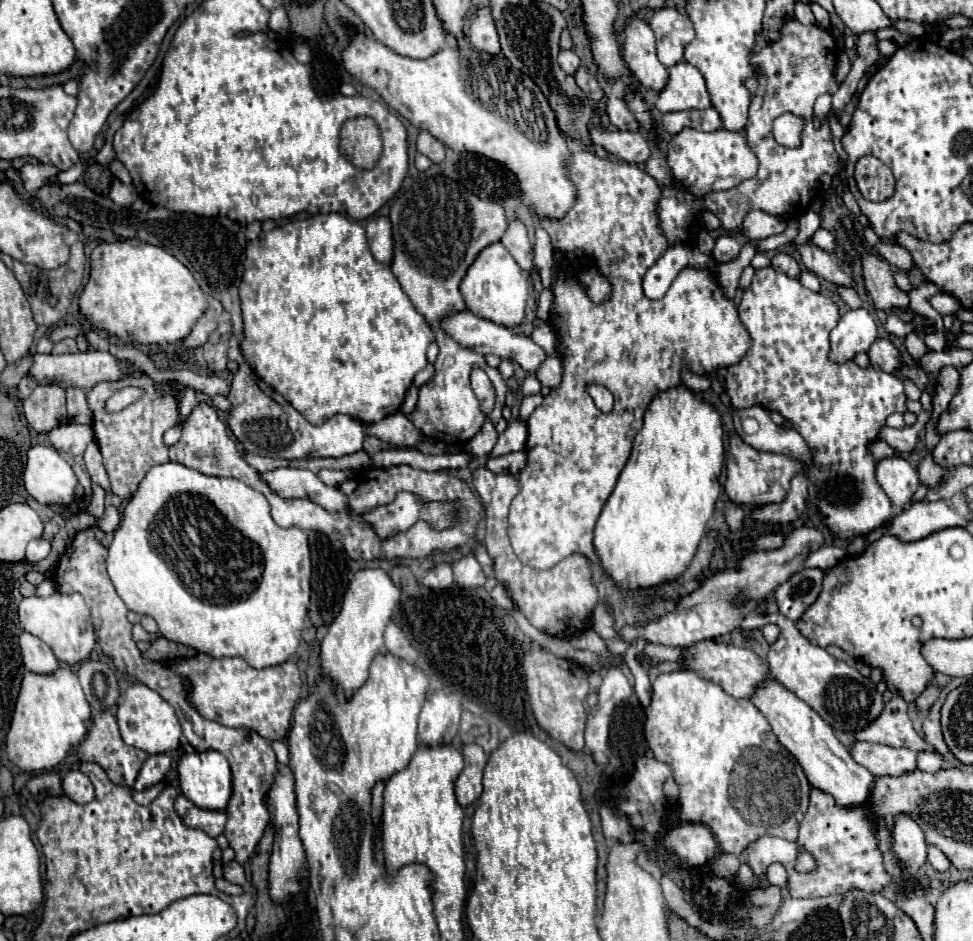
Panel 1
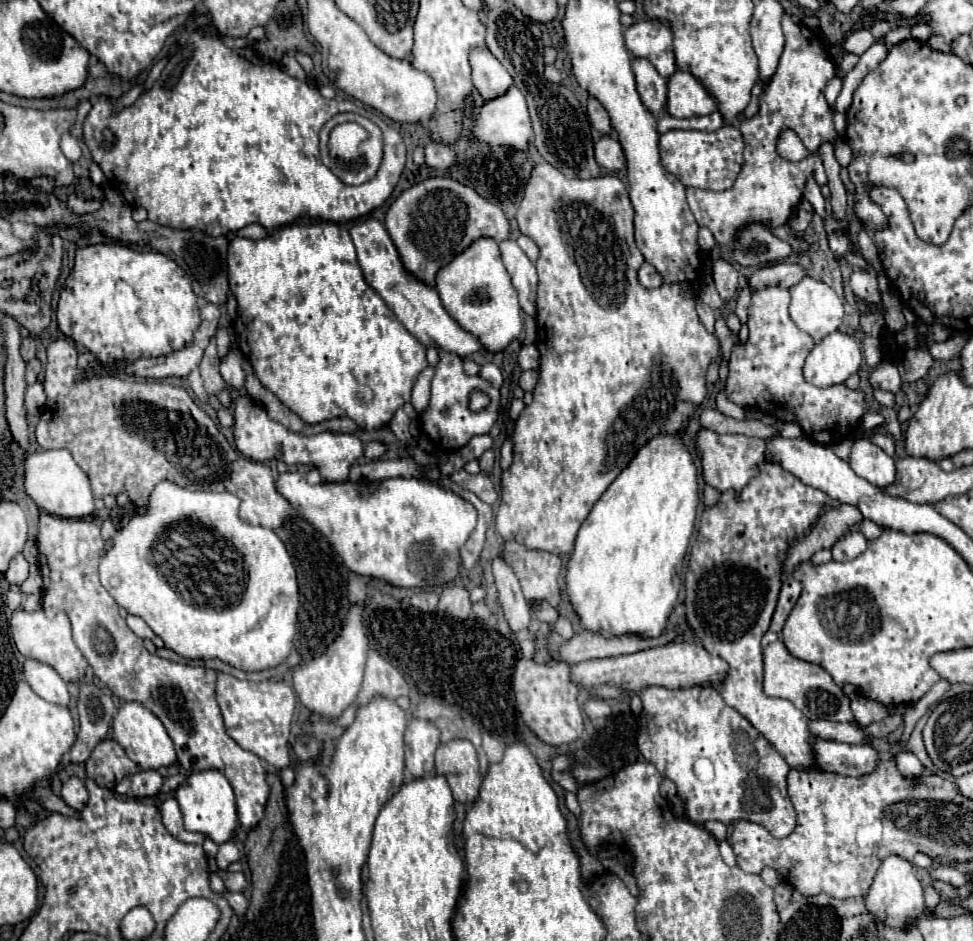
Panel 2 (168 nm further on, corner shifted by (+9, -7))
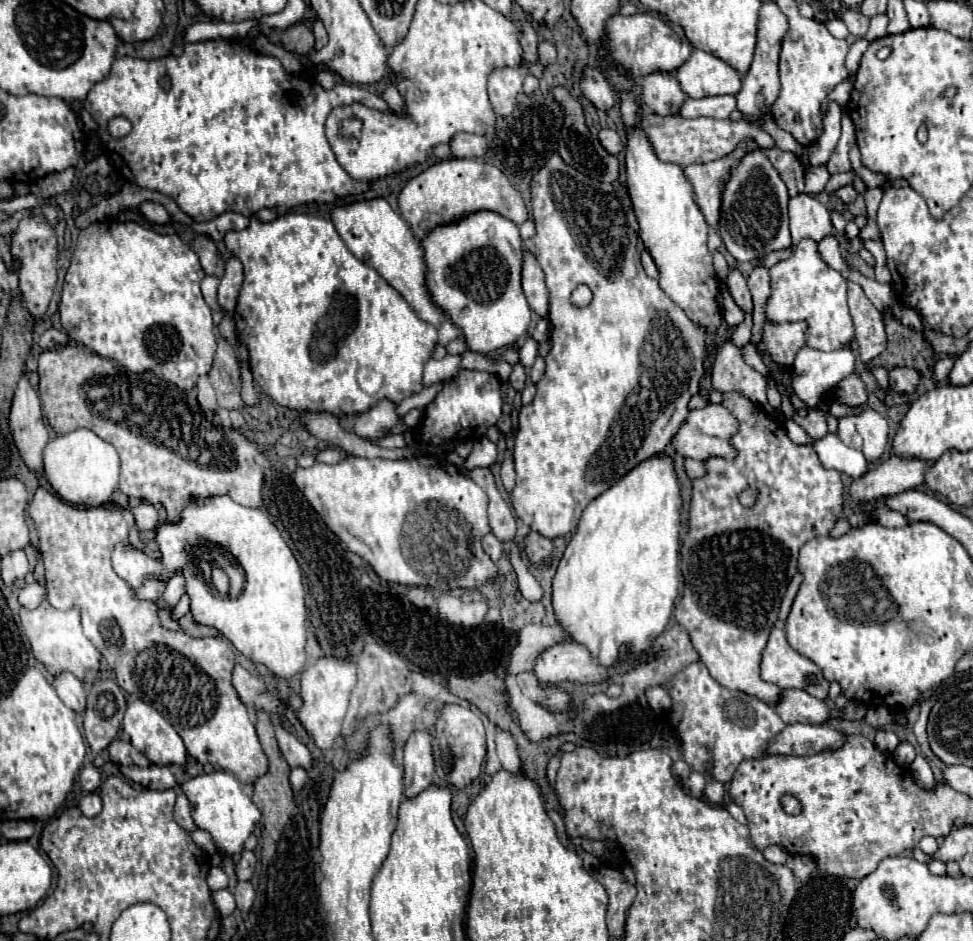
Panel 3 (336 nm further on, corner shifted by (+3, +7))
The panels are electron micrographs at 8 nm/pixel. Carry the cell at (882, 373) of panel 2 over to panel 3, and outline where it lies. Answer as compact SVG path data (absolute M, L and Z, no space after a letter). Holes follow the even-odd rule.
M896 367L890 371L890 389L898 395L914 393L918 389L918 383L920 383L920 375L916 369Z

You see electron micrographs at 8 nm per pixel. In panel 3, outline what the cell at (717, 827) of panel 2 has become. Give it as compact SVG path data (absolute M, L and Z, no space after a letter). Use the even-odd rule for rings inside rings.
M710 779L708 785L706 785L706 789L704 789L704 795L706 795L706 799L710 803L720 805L722 803L722 795L724 795L724 785L720 781L716 781L716 779Z

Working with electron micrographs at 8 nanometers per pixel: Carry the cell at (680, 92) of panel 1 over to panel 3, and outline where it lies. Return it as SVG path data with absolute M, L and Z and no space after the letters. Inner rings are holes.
M694 49L692 57L676 71L676 79L688 97L736 95L742 87L742 75L726 61Z

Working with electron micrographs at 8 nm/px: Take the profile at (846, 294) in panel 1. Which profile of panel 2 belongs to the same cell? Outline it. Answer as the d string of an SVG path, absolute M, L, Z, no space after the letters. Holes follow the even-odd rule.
M864 335L862 351L864 351L864 359L868 363L868 369L872 371L882 359L882 343L876 337L872 337L872 335Z

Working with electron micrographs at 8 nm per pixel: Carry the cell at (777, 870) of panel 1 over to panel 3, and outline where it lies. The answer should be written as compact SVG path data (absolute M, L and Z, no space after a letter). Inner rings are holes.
M768 845L762 853L770 863L786 863L786 859L788 859L786 849L780 847L780 845Z

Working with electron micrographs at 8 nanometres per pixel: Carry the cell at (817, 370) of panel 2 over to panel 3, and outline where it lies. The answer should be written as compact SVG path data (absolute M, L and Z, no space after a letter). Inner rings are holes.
M802 347L792 363L792 389L808 405L816 407L820 397L854 373L854 351L816 351Z

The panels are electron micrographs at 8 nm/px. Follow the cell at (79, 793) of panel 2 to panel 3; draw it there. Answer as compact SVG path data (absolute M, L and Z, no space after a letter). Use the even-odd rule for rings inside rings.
M86 765L82 771L80 771L80 785L86 793L92 793L92 791L98 791L102 779L100 779L100 771L94 767L94 765Z

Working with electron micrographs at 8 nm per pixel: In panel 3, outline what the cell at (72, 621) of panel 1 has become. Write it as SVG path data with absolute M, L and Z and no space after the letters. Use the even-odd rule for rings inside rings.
M42 601L32 611L20 609L20 619L22 619L22 627L24 627L24 633L30 641L30 649L34 653L34 657L48 669L50 675L70 671L84 683L92 683L96 679L102 655L90 643L90 639L86 635L82 635L82 623L80 623L78 609L58 611L48 601Z

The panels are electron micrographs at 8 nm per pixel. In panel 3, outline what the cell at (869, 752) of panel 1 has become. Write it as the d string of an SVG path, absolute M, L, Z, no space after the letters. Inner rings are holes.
M794 723L786 725L766 745L766 753L778 755L814 755L824 749L836 749L844 743L844 733L834 731L826 725Z

